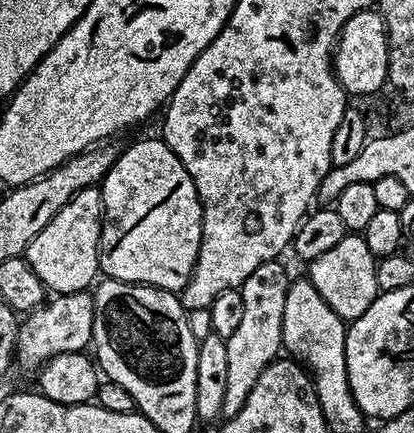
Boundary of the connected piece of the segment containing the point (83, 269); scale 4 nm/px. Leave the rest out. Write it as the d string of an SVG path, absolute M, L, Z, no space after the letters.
M95 187L80 191L48 222L48 227L28 243L26 262L40 275L51 294L81 293L89 290L99 276L98 248L102 230L102 191Z

